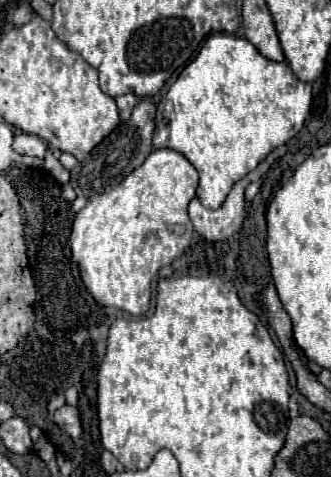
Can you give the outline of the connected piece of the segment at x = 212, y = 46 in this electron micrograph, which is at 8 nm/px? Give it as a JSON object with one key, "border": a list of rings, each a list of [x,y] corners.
{"border":[[[213,33],[199,55],[181,71],[167,95],[157,107],[157,129],[153,147],[169,147],[185,155],[199,173],[197,199],[207,209],[219,209],[231,185],[253,171],[271,151],[285,145],[299,133],[311,107],[311,83],[299,81],[287,63],[275,63],[263,57],[245,37]]]}

